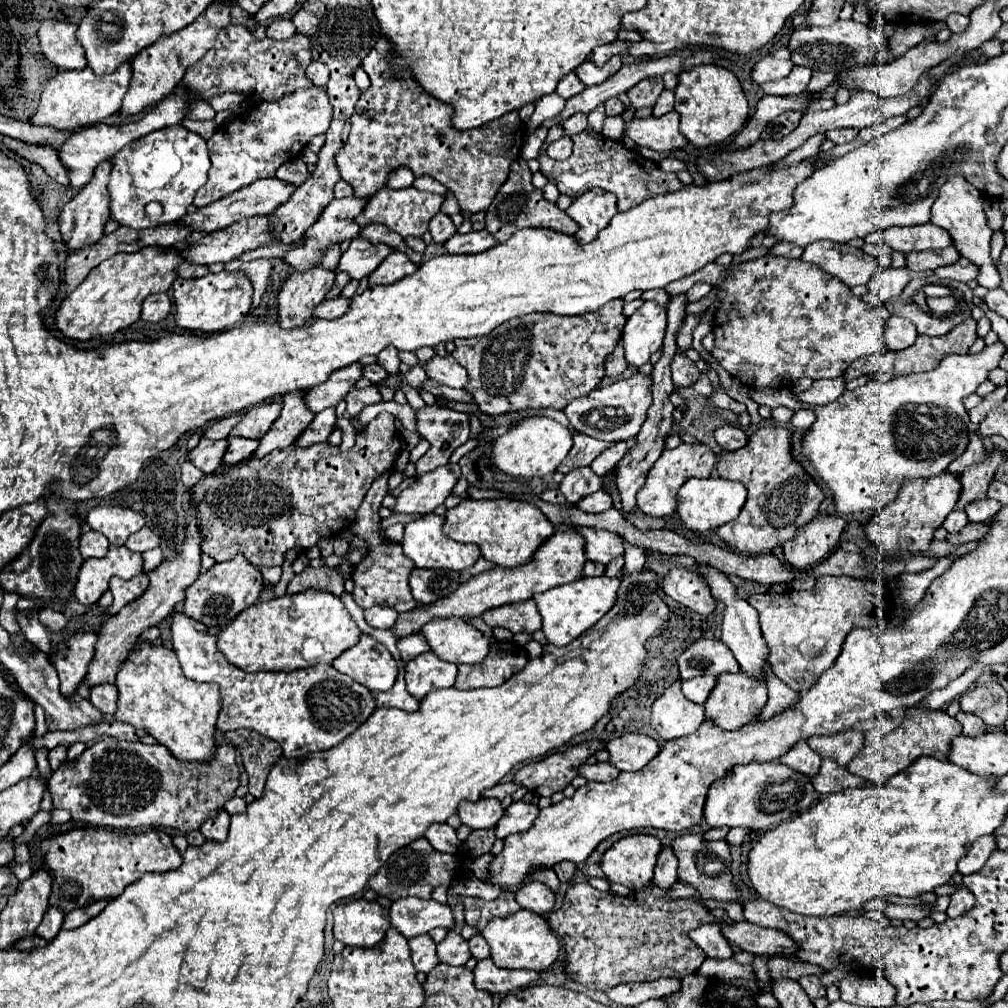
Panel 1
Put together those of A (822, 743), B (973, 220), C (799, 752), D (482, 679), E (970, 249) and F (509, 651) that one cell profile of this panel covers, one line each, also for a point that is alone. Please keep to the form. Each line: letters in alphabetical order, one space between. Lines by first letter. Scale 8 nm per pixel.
A
B E
C
D F

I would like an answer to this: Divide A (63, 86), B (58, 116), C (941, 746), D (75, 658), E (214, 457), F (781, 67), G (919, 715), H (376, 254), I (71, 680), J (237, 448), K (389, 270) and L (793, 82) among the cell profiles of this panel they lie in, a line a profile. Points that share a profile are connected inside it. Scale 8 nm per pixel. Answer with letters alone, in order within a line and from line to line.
A B
C G
D I
E
F
H
J
K
L

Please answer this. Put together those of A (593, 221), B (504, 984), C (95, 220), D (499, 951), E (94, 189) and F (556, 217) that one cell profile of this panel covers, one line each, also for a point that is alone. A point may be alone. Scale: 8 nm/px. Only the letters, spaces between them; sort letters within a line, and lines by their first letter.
A
B
C E
D
F

